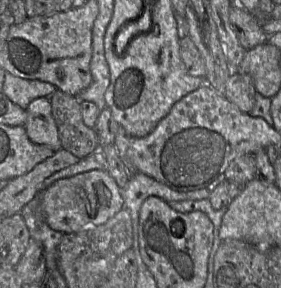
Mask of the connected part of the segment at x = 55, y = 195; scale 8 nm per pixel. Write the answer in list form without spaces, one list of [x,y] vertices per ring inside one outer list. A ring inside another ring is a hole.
[[[92,170],[60,179],[40,192],[40,214],[55,231],[76,233],[106,223],[123,209],[123,198],[115,180],[104,170]]]

